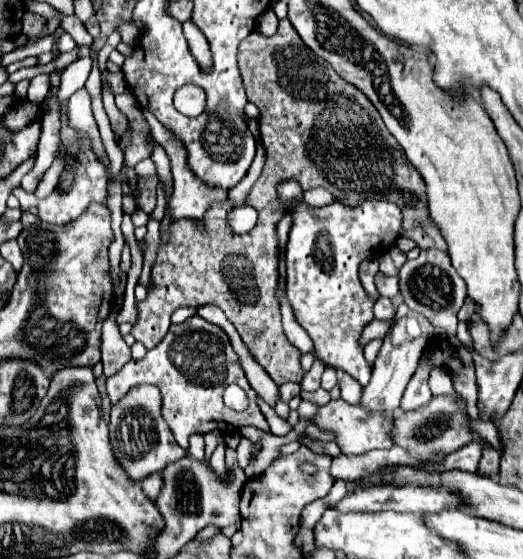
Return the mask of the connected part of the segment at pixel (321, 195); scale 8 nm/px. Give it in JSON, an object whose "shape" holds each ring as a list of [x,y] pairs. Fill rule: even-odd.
{"shape":[[[312,188],[312,190],[304,192],[304,200],[306,200],[308,204],[312,204],[312,206],[318,208],[318,206],[330,204],[330,202],[334,200],[334,196],[328,194],[328,190],[324,190],[324,188]]]}

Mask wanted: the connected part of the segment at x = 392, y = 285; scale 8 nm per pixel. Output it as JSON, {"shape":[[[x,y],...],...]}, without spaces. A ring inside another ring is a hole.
{"shape":[[[376,274],[376,288],[378,288],[380,296],[394,298],[398,294],[398,278],[384,276],[384,274]]]}

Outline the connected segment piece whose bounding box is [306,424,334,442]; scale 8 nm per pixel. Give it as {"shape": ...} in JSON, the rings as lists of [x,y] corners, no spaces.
{"shape":[[[310,424],[308,428],[306,428],[306,436],[308,438],[312,438],[312,440],[324,440],[324,442],[334,442],[334,436],[332,434],[328,434],[328,432],[322,432],[318,426],[314,426],[314,424]]]}

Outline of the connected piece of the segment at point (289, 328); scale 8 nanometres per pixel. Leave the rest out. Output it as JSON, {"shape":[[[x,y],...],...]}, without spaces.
{"shape":[[[284,290],[284,296],[282,296],[280,306],[282,306],[282,324],[284,324],[286,338],[288,338],[288,340],[290,340],[290,342],[292,342],[292,344],[302,352],[302,354],[314,350],[312,340],[308,338],[306,330],[304,330],[304,328],[296,322],[296,318],[294,318],[294,312],[292,312],[290,300],[288,300],[288,296],[286,296],[286,290]]]}

